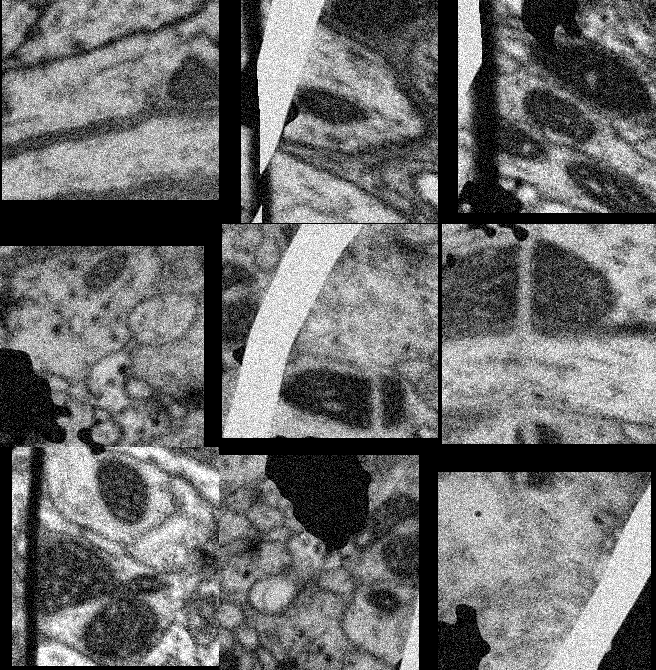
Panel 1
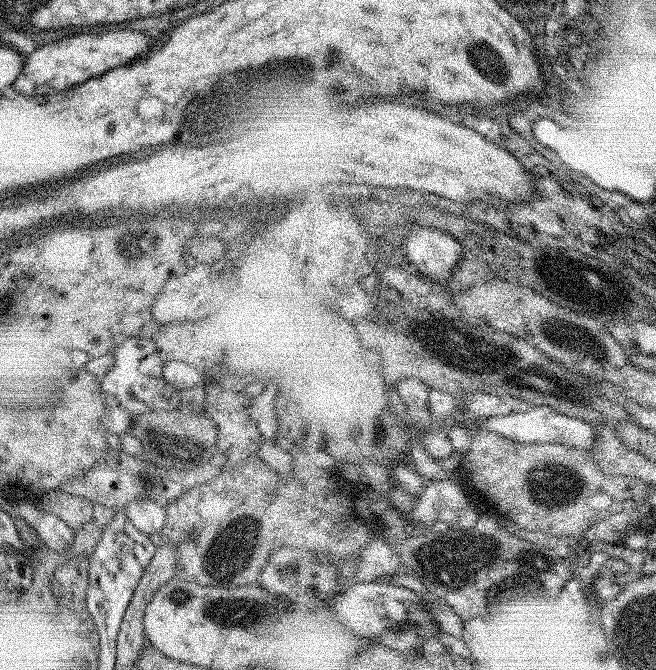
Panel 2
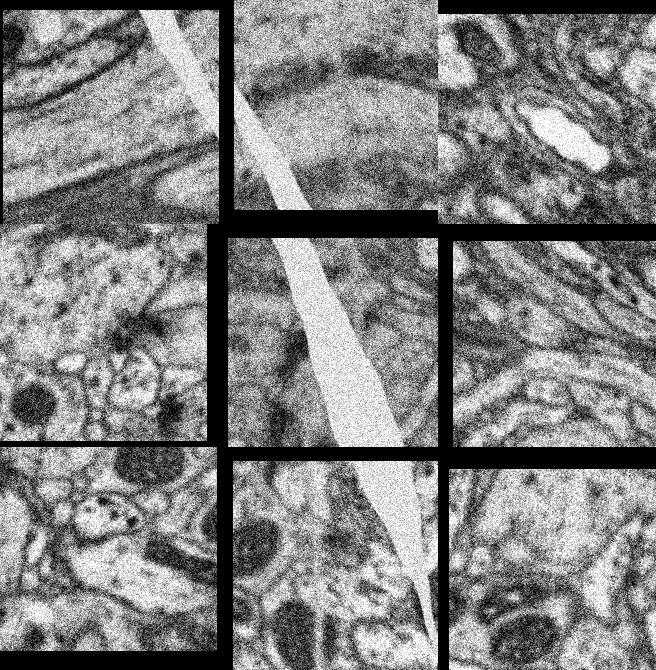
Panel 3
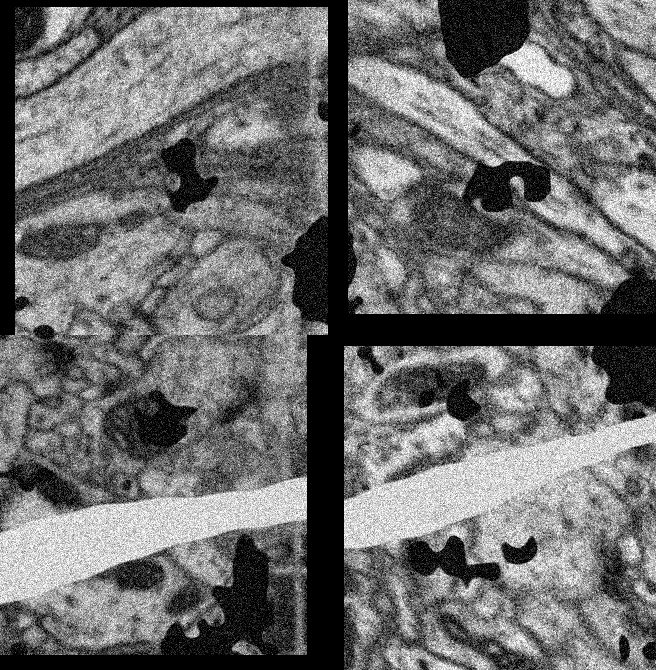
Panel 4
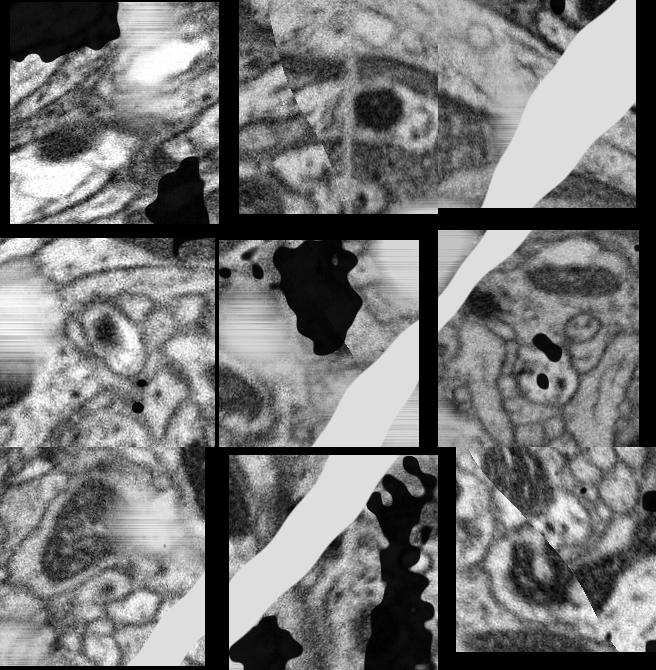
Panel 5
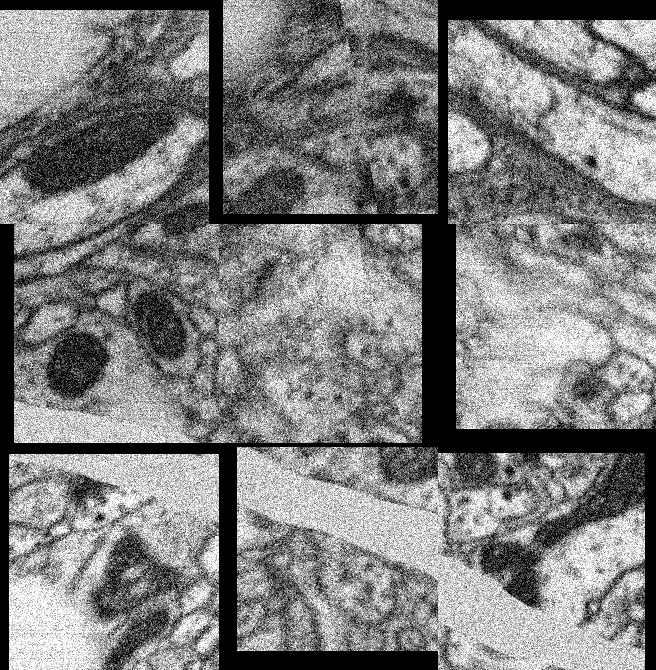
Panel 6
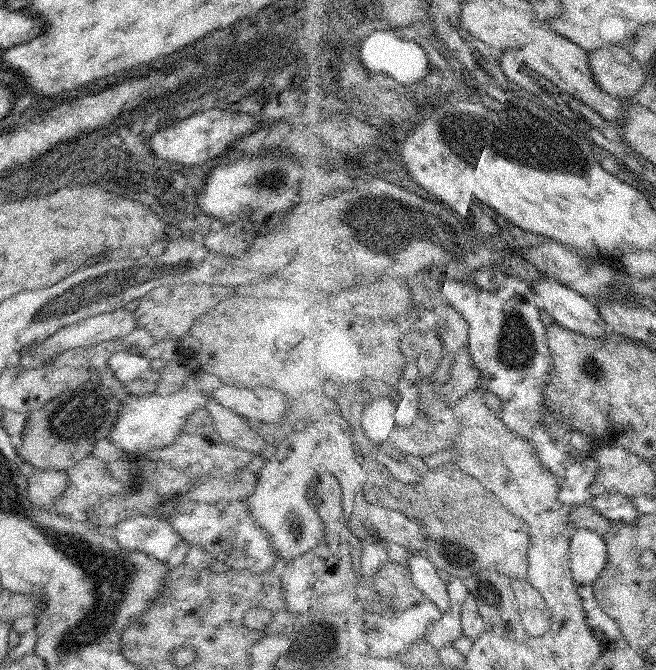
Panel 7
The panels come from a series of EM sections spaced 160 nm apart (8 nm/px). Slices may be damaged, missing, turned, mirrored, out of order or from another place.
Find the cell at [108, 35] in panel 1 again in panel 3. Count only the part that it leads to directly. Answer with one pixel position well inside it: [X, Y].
[29, 85]

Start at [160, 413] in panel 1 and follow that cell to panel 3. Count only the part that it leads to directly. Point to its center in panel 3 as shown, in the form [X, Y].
[137, 388]

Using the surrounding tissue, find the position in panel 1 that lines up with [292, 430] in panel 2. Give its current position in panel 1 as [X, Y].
[504, 659]

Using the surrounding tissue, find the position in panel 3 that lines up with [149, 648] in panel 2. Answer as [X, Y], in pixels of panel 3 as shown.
[128, 612]

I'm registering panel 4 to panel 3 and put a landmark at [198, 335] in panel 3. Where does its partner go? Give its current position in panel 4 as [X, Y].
[224, 305]

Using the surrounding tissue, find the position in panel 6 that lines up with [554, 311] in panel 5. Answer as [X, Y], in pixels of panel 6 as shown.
[573, 272]

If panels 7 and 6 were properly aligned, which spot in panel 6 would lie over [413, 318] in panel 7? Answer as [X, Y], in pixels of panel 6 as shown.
[222, 270]

